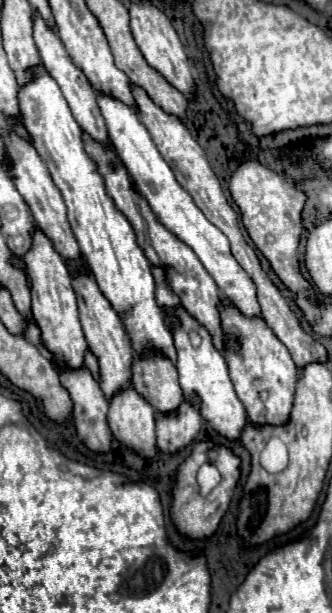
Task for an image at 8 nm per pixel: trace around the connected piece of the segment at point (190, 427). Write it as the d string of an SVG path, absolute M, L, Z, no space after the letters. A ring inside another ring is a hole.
M182 402L178 416L162 416L156 414L156 436L160 452L180 452L188 444L192 444L200 432L202 418L194 406L194 402Z

